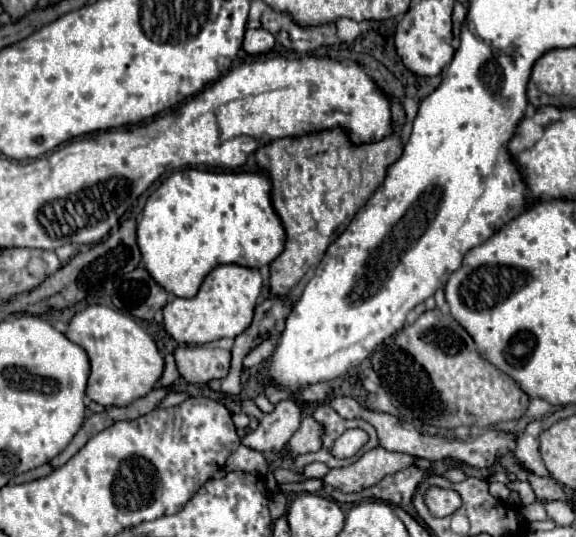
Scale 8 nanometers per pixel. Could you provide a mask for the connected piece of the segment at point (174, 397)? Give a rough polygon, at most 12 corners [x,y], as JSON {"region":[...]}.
{"region":[[169,392],[159,402],[161,408],[169,408],[185,402],[189,394]]}

